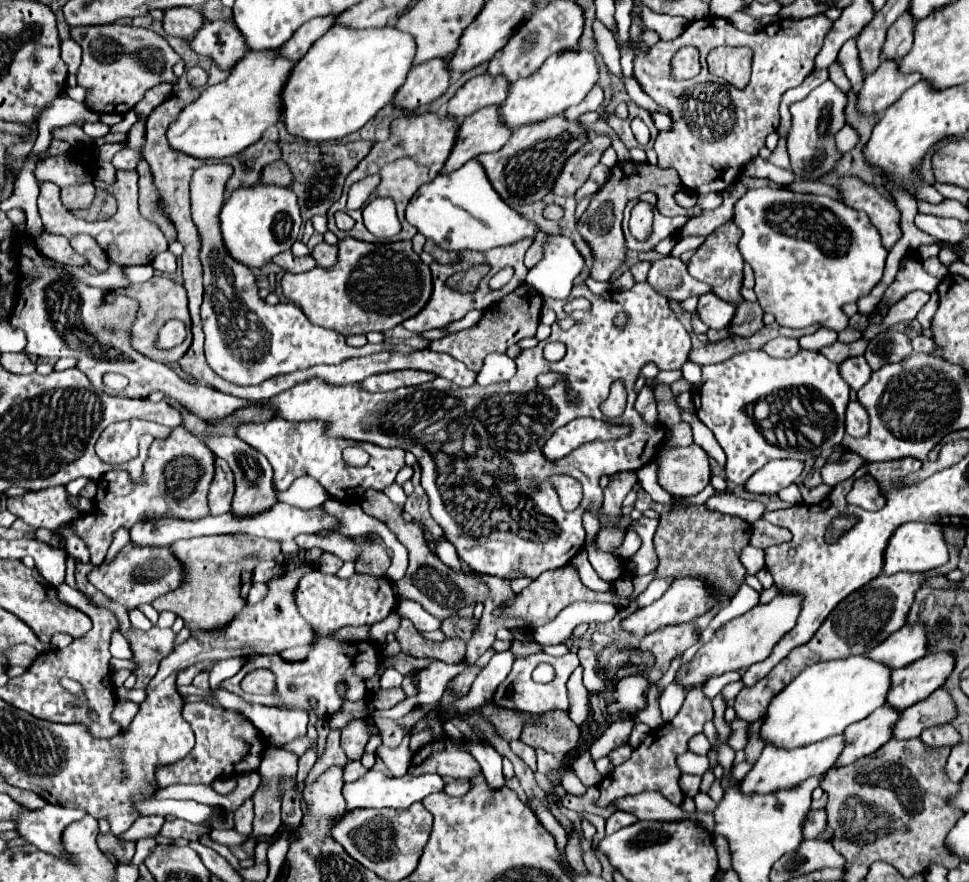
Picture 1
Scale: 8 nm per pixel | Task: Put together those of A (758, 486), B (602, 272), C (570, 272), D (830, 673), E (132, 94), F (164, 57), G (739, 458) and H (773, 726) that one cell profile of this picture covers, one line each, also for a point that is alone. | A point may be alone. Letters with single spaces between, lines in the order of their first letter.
A
B
C
D H
E F
G

